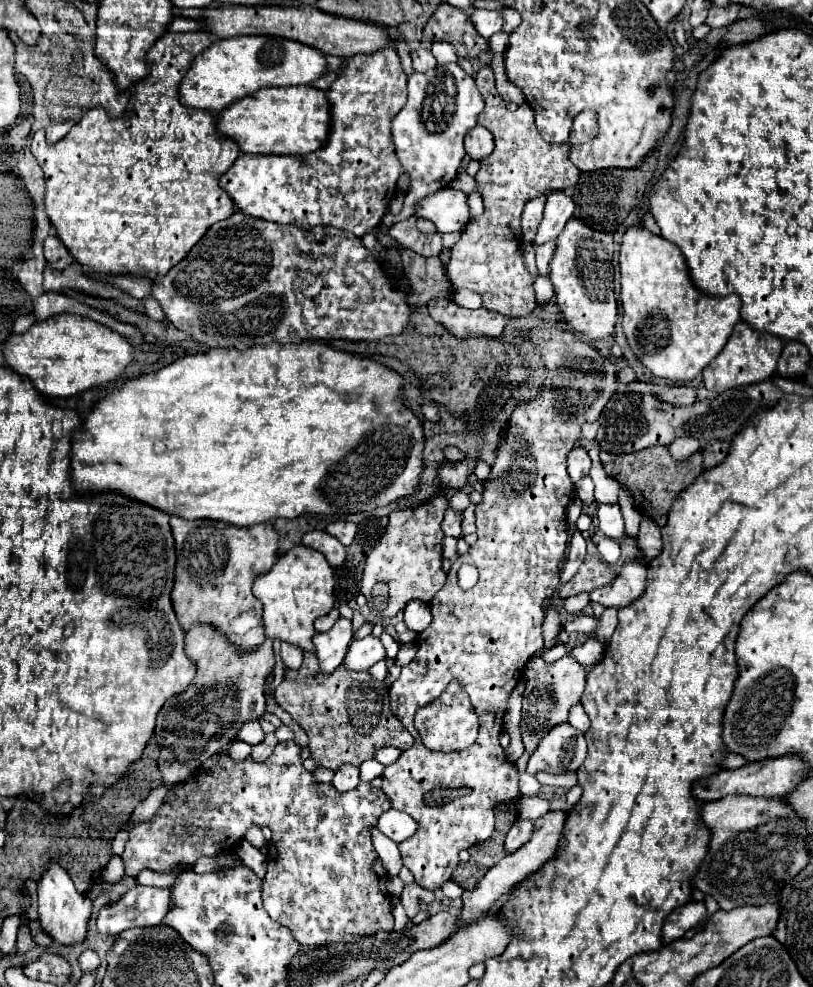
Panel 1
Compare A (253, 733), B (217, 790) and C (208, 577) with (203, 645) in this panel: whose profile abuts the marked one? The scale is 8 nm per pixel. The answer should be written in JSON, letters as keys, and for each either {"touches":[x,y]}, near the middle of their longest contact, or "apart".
{"A":{"touches":[242,726]},"B":{"touches":[188,778]},"C":{"touches":[226,638]}}

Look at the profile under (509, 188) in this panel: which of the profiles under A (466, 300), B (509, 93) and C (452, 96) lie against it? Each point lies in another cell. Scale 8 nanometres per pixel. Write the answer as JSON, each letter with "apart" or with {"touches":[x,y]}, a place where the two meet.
{"A":{"touches":[472,291]},"B":{"touches":[496,86]},"C":{"touches":[481,96]}}

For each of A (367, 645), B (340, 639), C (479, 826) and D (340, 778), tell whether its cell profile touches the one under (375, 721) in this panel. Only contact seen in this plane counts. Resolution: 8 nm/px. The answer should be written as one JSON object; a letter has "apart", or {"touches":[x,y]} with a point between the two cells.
{"A":{"touches":[358,670]},"B":{"touches":[320,667]},"C":{"touches":[400,721]},"D":{"touches":[347,763]}}

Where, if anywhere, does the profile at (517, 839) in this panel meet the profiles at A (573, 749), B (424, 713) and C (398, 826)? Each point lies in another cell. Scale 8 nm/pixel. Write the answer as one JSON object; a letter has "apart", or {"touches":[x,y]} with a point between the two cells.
{"A":"apart","B":"apart","C":"apart"}

